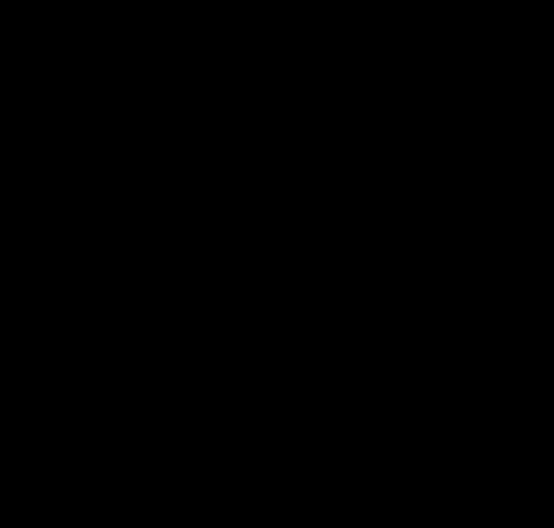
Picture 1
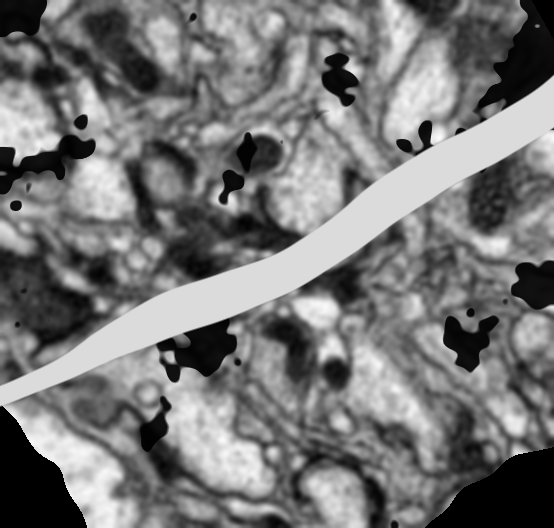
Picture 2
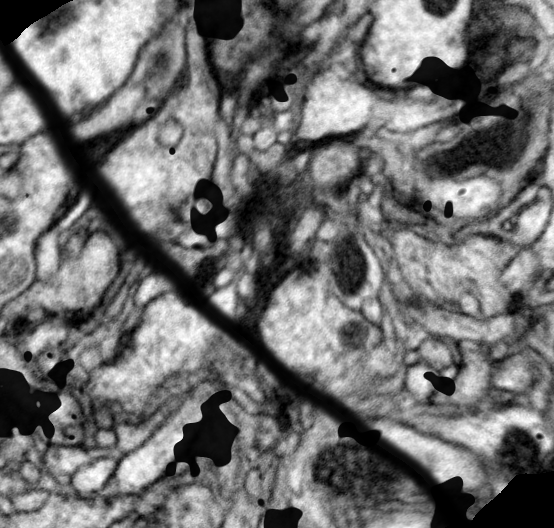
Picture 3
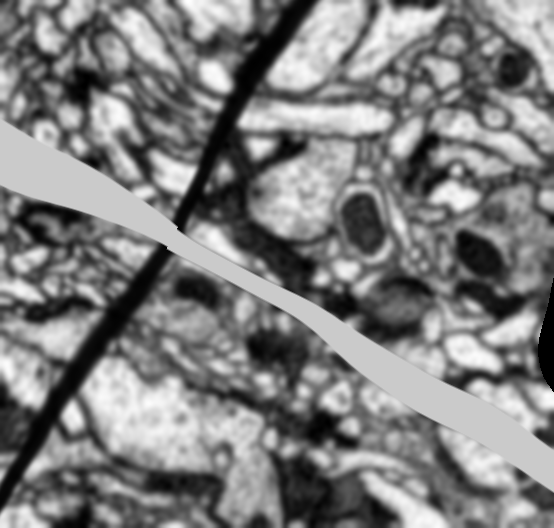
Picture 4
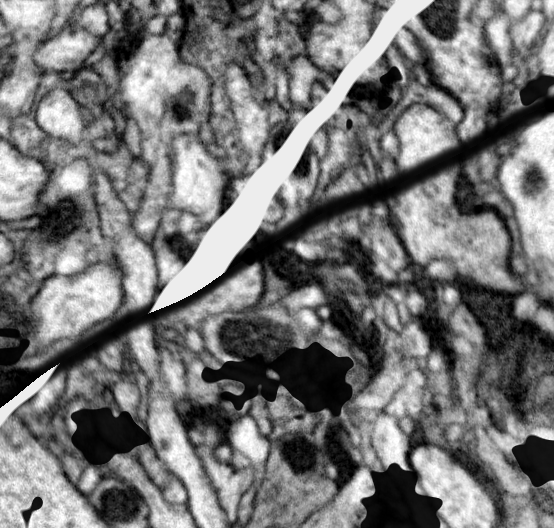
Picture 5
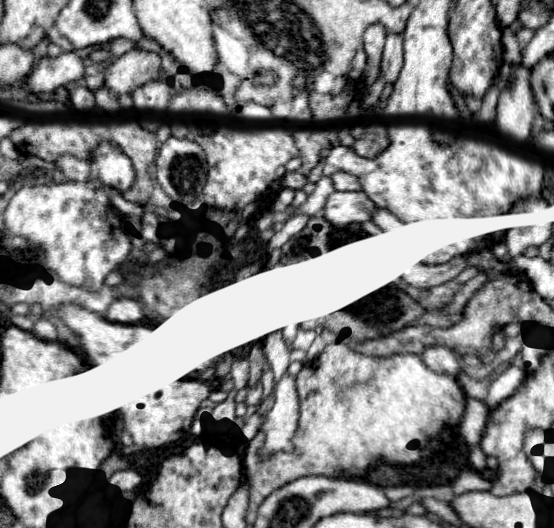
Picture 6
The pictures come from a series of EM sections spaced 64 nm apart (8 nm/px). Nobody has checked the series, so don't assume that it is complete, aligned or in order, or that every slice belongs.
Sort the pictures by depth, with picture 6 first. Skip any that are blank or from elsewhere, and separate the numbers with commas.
6, 3, 2, 4, 5

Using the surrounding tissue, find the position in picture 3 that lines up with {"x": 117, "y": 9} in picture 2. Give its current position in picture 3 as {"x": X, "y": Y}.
{"x": 509, "y": 157}

